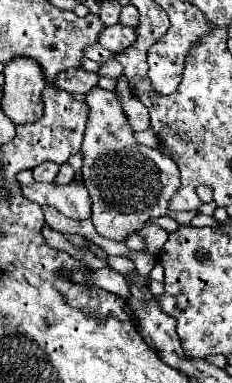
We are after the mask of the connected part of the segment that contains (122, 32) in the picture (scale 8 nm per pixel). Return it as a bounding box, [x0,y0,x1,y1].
[99,25,137,53]

